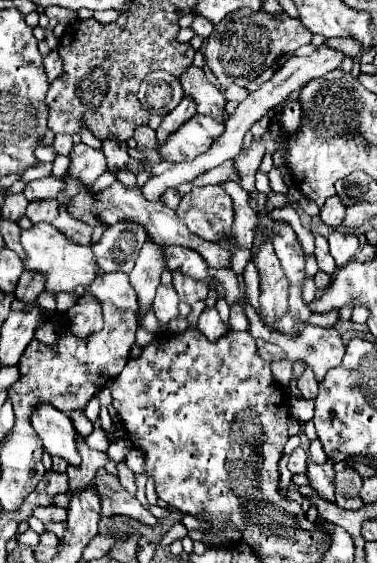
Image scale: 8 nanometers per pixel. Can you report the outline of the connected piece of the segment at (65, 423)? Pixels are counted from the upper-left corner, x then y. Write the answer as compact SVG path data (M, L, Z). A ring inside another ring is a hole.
M36 405L30 423L44 443L44 451L58 455L72 465L80 463L80 453L76 449L76 429L70 417L52 405Z

